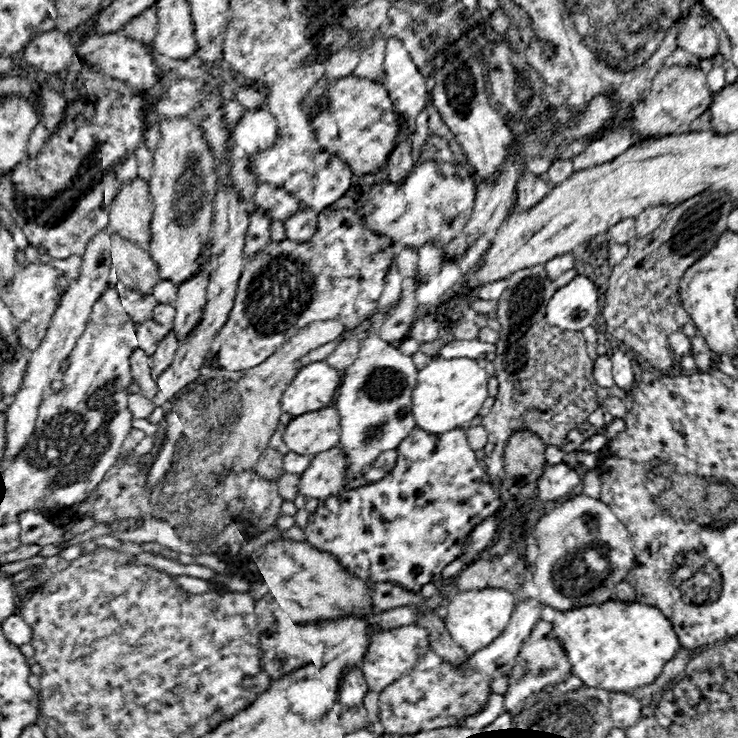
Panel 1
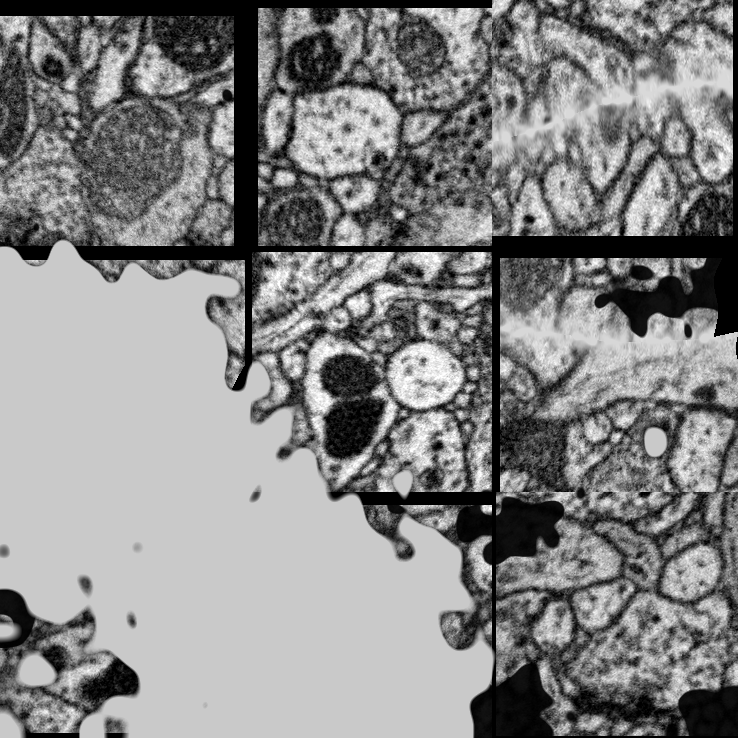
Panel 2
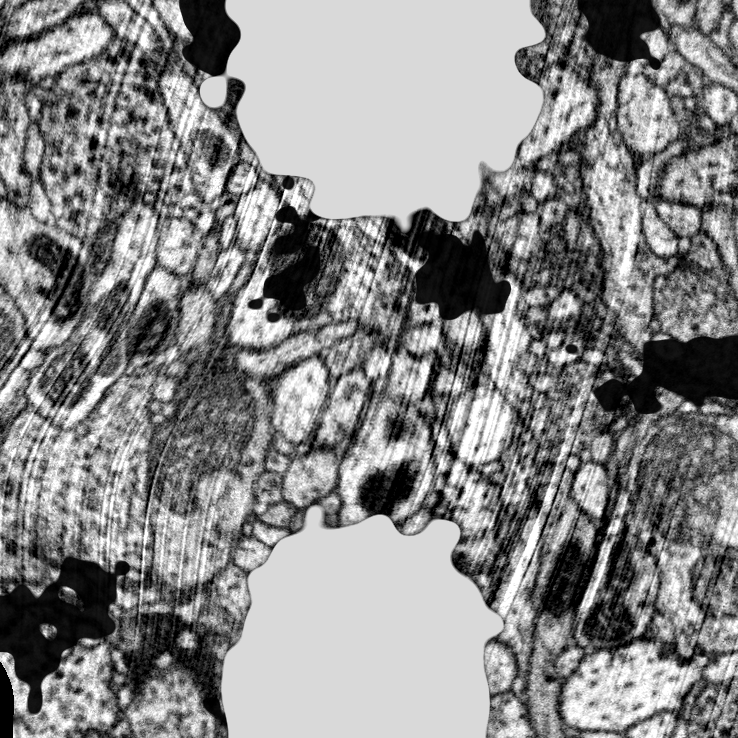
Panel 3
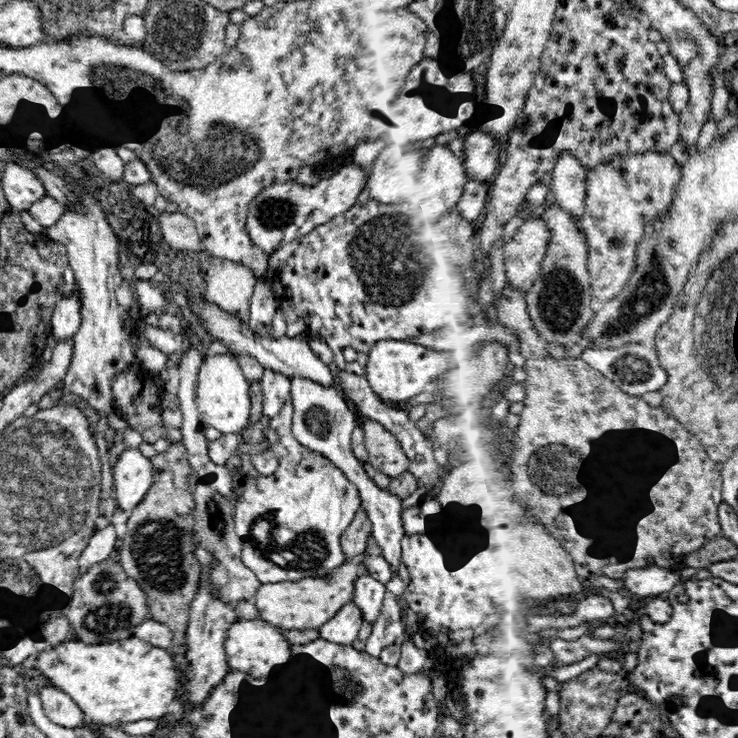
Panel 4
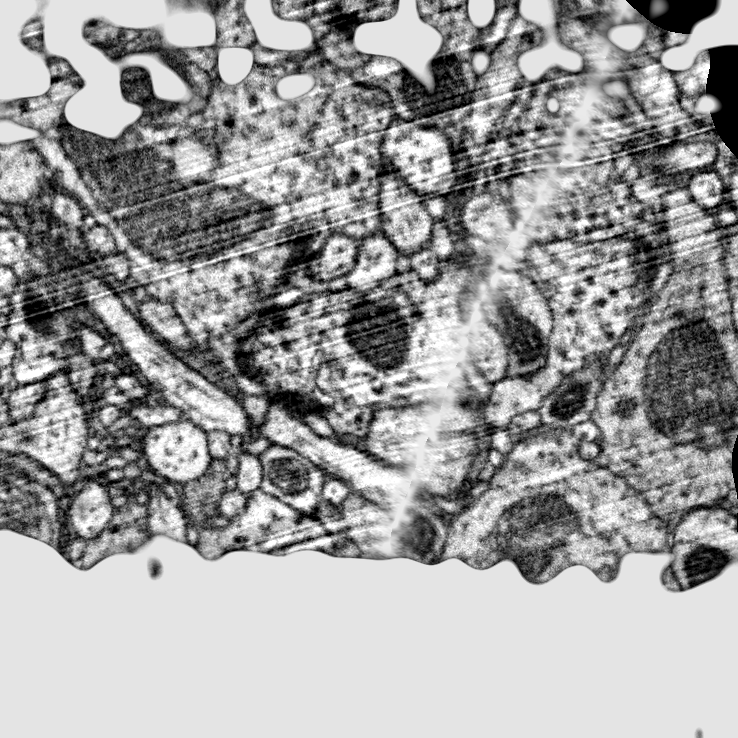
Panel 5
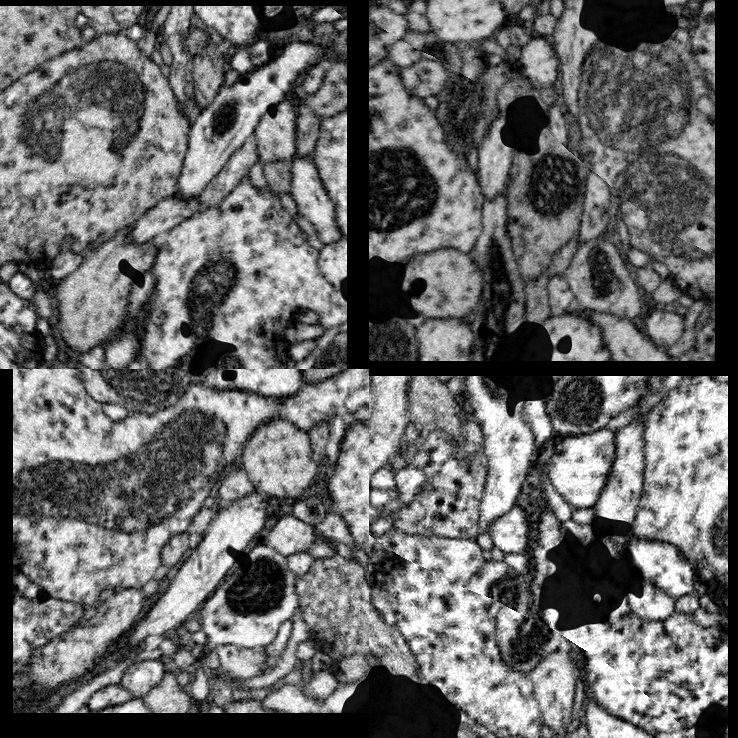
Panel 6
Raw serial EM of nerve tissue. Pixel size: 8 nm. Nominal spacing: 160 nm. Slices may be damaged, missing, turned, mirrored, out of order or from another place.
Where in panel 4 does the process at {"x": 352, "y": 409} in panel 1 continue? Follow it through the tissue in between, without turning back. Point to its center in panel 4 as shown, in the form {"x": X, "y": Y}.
{"x": 372, "y": 558}

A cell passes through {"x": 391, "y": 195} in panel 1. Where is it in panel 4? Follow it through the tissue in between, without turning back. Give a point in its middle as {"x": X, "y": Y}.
{"x": 282, "y": 212}

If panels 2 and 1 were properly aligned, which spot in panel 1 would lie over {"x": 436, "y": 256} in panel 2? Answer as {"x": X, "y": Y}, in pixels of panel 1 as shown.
{"x": 494, "y": 270}

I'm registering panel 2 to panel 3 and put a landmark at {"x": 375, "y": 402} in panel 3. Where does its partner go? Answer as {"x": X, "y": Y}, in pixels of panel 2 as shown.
{"x": 323, "y": 366}

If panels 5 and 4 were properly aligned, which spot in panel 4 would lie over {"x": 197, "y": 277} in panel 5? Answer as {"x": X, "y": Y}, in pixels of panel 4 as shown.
{"x": 223, "y": 204}

